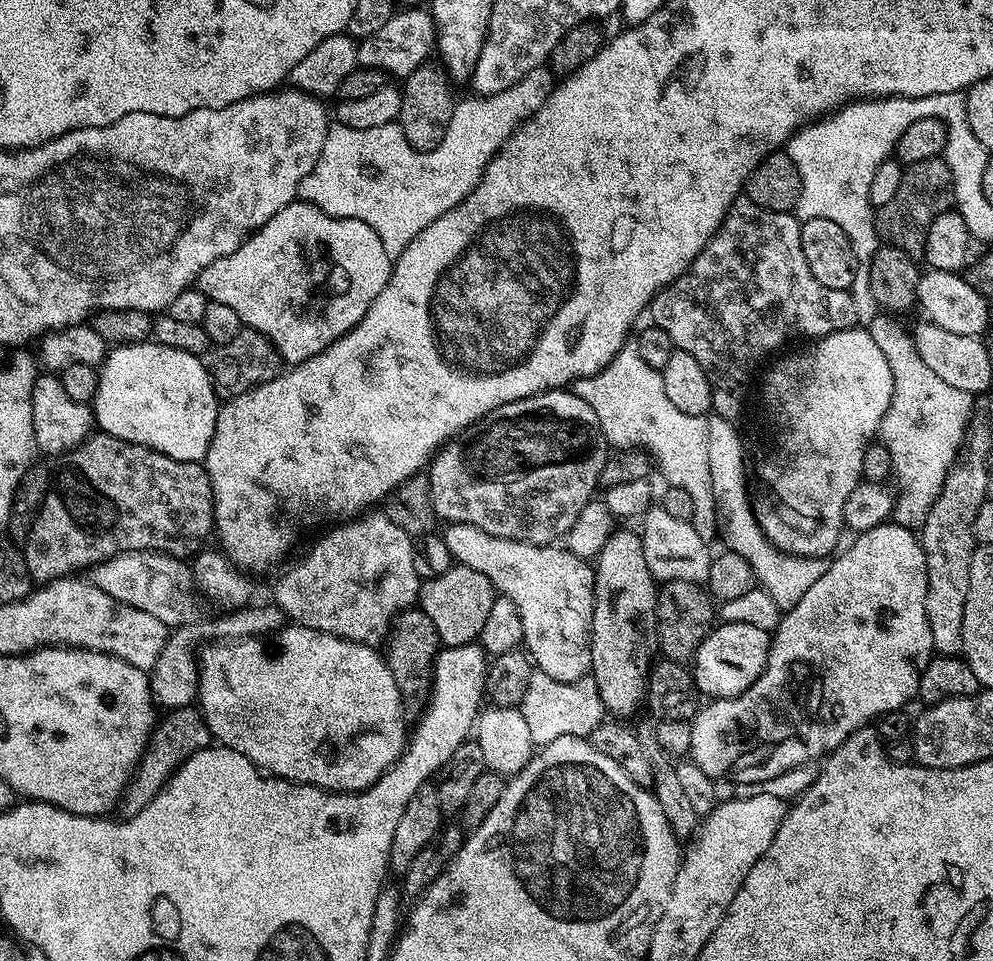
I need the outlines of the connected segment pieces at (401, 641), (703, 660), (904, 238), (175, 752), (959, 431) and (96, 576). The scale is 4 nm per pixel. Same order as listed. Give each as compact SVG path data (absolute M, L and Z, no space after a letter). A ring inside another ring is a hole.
M413 606L393 620L386 637L387 644L388 668L394 674L394 682L398 682L398 694L401 702L404 703L405 713L409 717L419 717L432 698L432 679L436 669L436 656L442 647L438 638L438 630L434 630L434 622L430 622L430 618L426 618L426 614L421 608Z
M720 622L700 643L690 661L697 693L712 700L725 700L742 694L762 674L768 657L770 633L746 622Z
M943 158L914 162L904 168L902 182L898 182L898 191L890 202L886 202L875 213L874 219L881 237L884 236L889 245L902 250L913 258L923 257L926 246L927 231L930 224L943 212L953 207L952 175L950 166L946 166Z
M199 707L173 708L168 716L159 721L152 729L152 735L148 737L148 745L144 751L144 757L139 766L128 779L124 787L124 795L120 797L119 811L124 811L125 817L133 816L142 811L166 786L166 782L177 772L194 754L198 754L203 748L213 743L210 730L202 718Z
M878 314L872 319L868 331L886 356L893 380L890 406L878 433L881 443L890 452L894 481L901 490L899 492L897 486L892 520L914 530L923 525L930 506L942 490L942 486L938 486L938 438L958 438L959 442L964 443L972 420L972 416L964 414L964 400L973 397L973 393L957 390L939 378L922 361L911 335L892 324L891 317Z
M123 552L100 564L92 565L90 582L98 586L98 590L110 594L110 598L126 606L134 606L134 610L146 610L146 614L158 618L158 622L165 624L169 630L193 623L201 615L202 597L197 589L196 579L192 576L191 567L179 556L168 556L164 552Z

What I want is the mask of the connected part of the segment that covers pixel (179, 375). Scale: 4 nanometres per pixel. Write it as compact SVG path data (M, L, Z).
M155 342L122 344L109 351L98 371L98 390L90 407L95 427L103 435L141 444L182 462L203 461L214 438L218 391L201 357Z

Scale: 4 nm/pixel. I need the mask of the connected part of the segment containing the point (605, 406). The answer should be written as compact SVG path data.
M625 346L618 350L618 354L598 374L587 376L575 381L574 391L578 398L590 402L590 410L598 414L598 422L602 426L602 434L607 438L613 449L643 448L652 457L658 472L664 475L664 484L686 490L694 502L694 514L691 521L702 537L711 537L712 532L717 531L716 503L714 502L714 490L710 486L710 457L706 447L707 419L694 414L682 414L666 398L666 386L664 385L664 373L646 366L642 354L638 354L635 346Z

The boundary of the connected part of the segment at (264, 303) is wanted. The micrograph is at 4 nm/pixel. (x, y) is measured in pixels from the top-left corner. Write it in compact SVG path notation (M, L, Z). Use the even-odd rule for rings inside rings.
M297 198L252 233L234 254L210 262L210 266L200 272L199 283L211 303L230 306L243 327L268 336L283 363L291 366L322 354L326 346L358 326L366 310L370 310L378 294L382 294L393 263L393 257L386 254L386 246L382 246L382 238L378 238L366 222L328 216L318 210L318 206Z

